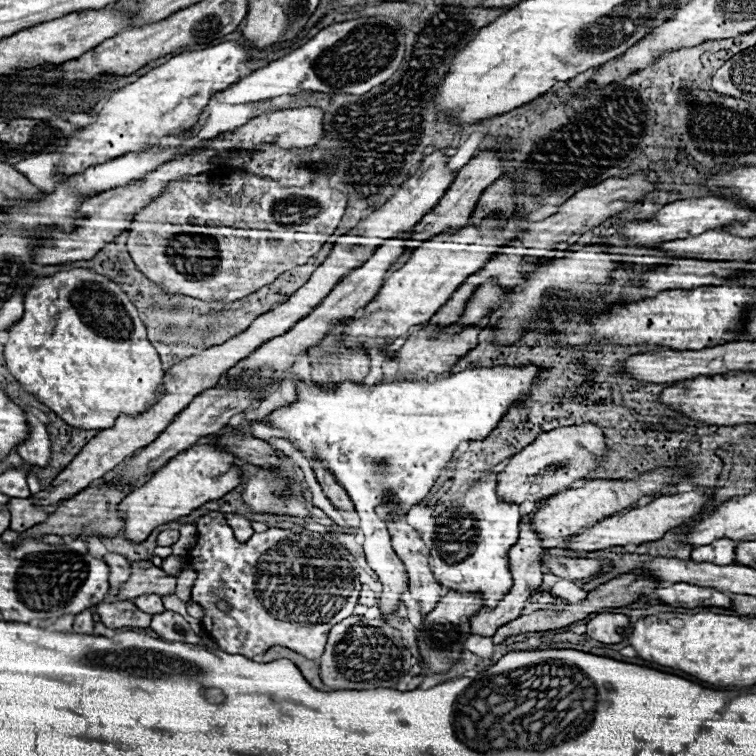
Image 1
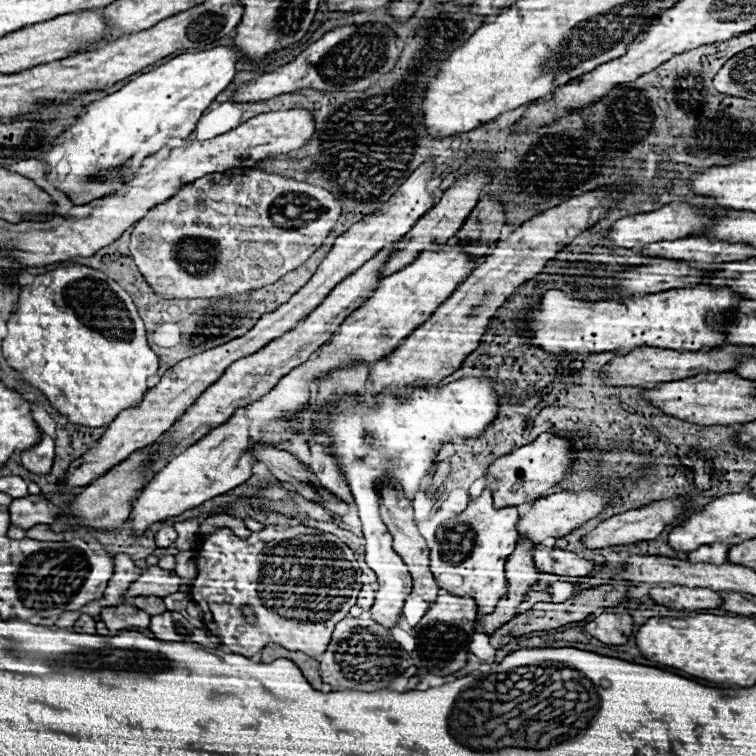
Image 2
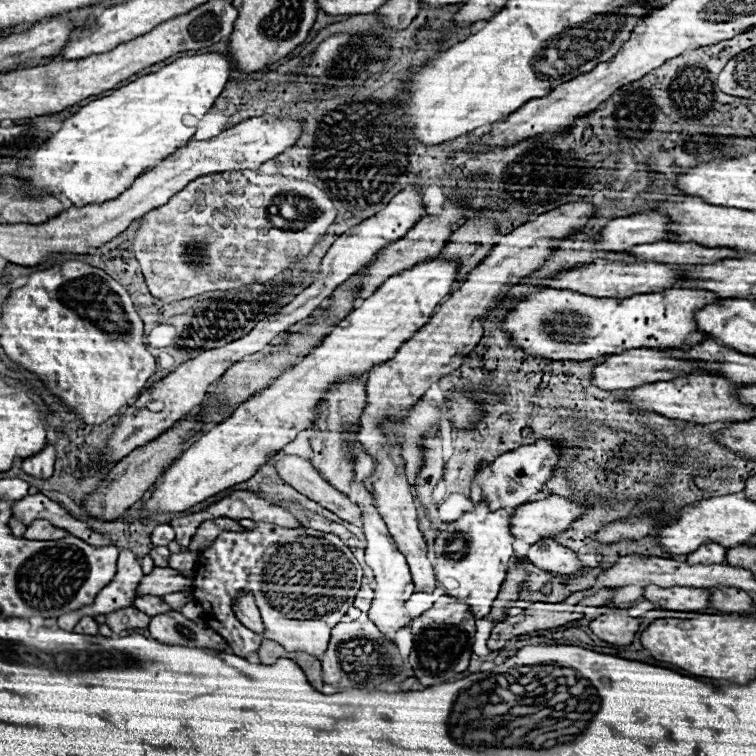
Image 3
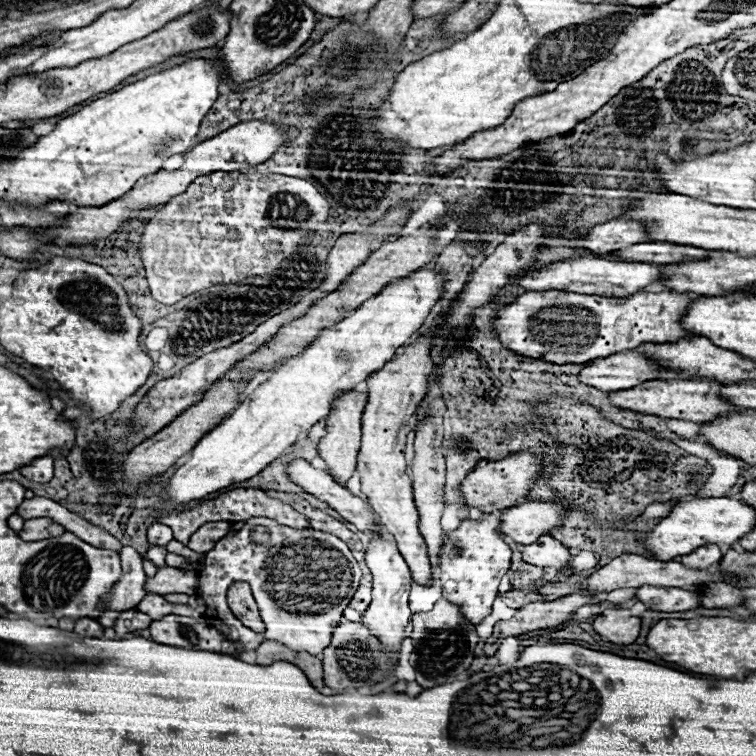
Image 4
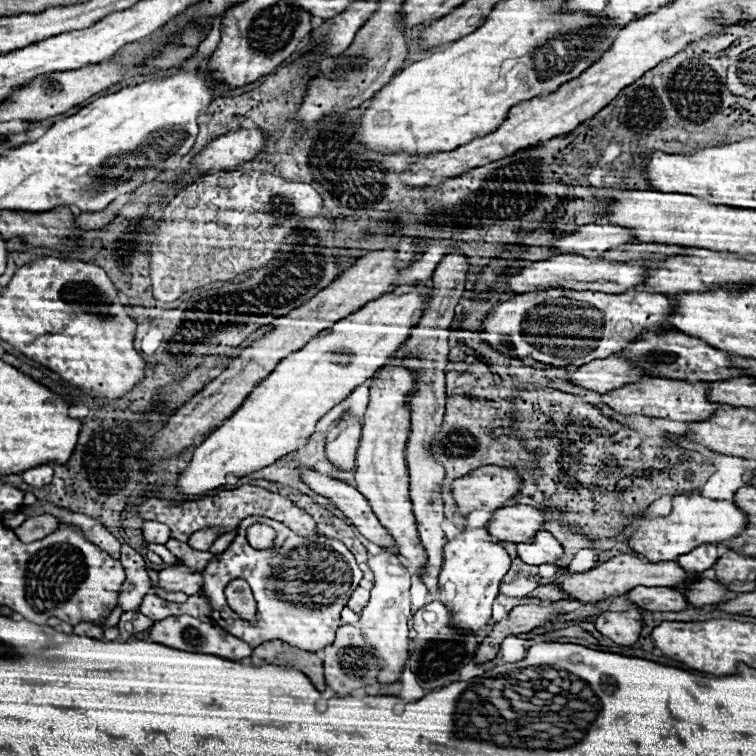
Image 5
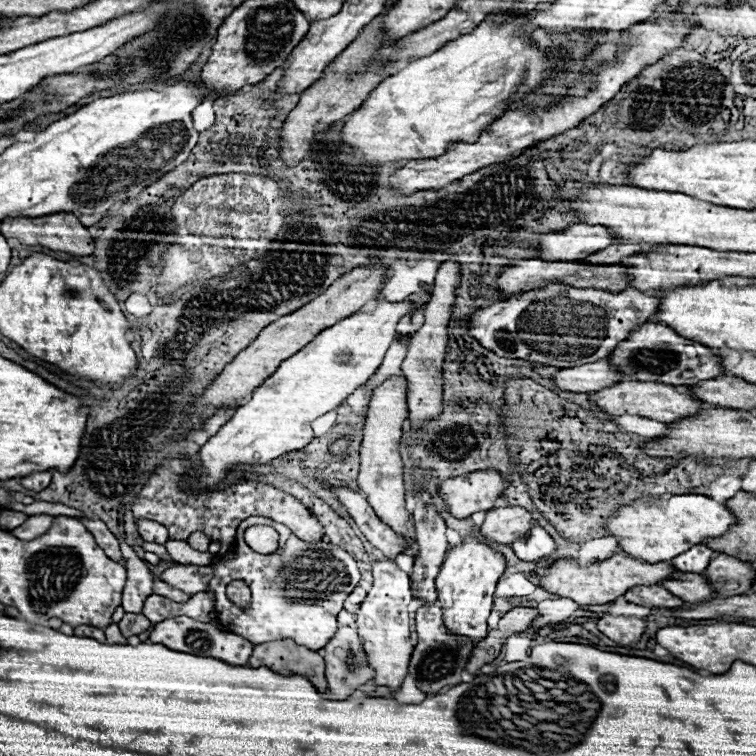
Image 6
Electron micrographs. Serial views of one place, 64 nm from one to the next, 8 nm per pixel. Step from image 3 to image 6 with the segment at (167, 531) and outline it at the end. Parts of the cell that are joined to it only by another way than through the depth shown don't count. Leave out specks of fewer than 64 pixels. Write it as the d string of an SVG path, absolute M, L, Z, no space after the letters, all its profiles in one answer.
M140 518L138 520L138 532L146 542L156 542L156 544L164 544L168 540L168 532L166 526L154 522L154 520L146 520Z

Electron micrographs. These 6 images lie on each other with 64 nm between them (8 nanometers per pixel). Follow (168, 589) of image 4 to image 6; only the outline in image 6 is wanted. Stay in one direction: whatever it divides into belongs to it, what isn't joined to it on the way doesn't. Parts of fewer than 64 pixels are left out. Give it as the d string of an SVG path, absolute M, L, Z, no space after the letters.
M176 564L170 566L168 570L162 572L160 576L166 584L172 588L178 588L186 594L198 594L208 588L208 582L212 578L212 568L210 566L186 566L186 564Z

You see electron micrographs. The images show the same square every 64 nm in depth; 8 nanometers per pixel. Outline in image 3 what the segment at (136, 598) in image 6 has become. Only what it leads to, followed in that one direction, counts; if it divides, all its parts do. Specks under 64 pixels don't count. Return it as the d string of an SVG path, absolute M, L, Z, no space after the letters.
M120 550L118 558L118 572L114 580L96 596L96 600L90 606L84 606L76 612L64 614L58 618L58 628L71 632L78 618L82 616L98 616L98 614L108 614L114 612L114 608L126 608L134 602L136 586L142 580L144 572L138 564L138 558L130 550Z

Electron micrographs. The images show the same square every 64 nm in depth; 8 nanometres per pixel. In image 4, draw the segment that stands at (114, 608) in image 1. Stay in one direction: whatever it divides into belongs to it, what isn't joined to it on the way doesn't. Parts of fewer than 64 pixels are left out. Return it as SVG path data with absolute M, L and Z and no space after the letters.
M132 608L132 610L124 610L124 612L118 614L118 618L116 618L116 622L114 622L114 630L116 630L118 636L122 636L122 634L126 634L126 632L144 630L144 628L150 626L150 622L152 622L150 616L146 616L146 614L142 614L142 612L138 612L136 608Z

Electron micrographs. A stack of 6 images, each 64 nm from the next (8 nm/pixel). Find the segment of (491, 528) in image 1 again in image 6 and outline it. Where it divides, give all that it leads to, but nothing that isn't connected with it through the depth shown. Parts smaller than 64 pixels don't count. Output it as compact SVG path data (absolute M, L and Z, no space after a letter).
M466 536L458 546L448 548L446 560L436 578L438 588L438 606L444 610L444 622L450 632L468 636L468 638L484 638L488 632L488 616L494 602L494 590L500 576L506 570L506 558L494 550L492 546L480 542L478 536Z

